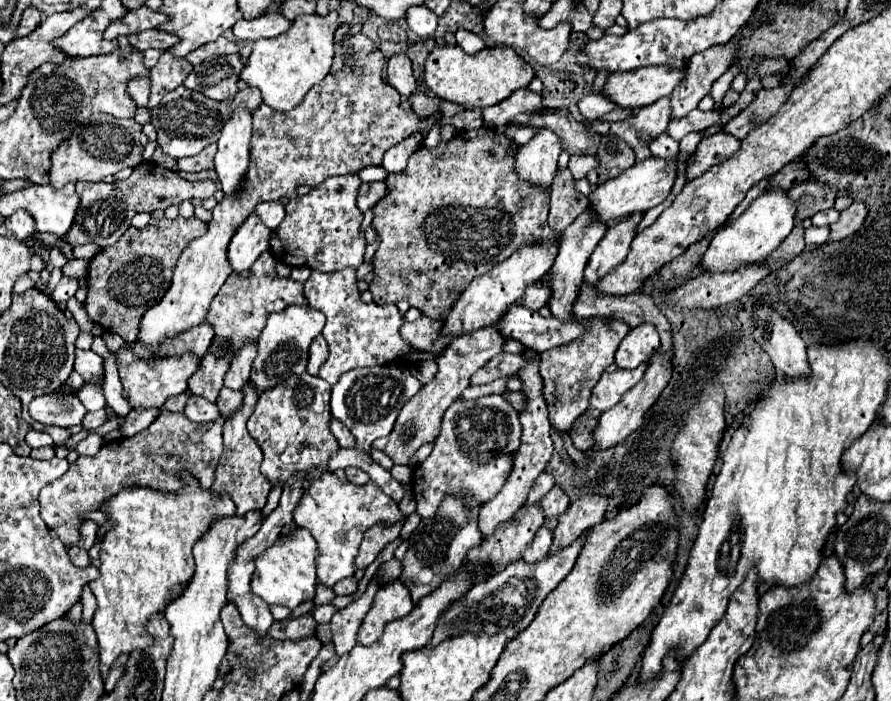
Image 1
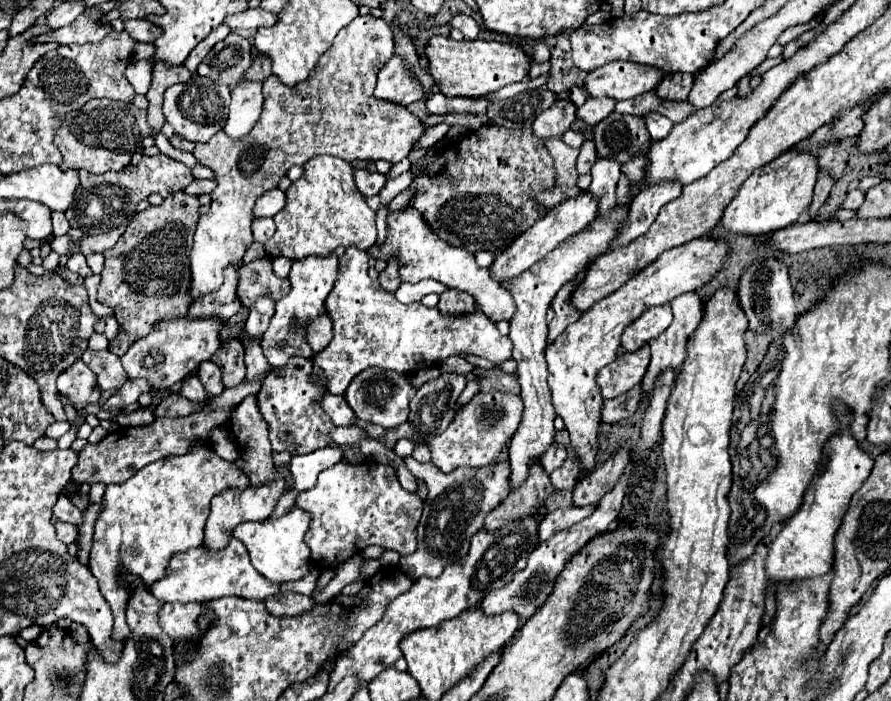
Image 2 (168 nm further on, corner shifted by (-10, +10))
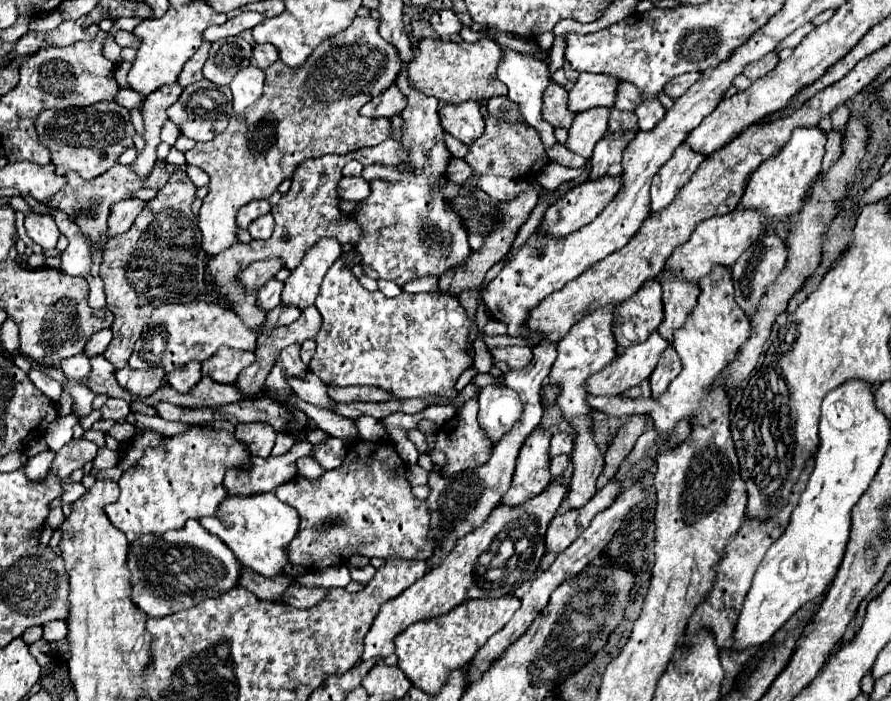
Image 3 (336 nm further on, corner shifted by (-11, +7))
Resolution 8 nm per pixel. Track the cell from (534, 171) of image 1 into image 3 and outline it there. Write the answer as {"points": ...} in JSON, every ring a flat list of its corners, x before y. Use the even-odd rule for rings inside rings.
{"points":[[553,81,549,83,547,91,543,93,541,115,553,127,563,127,563,129,569,129,571,127,575,113,567,111,567,91,561,85,557,85]]}

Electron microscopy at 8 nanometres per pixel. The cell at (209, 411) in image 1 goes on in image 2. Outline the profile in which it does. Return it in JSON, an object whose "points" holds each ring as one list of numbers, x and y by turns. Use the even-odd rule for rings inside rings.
{"points":[[194,374,186,376,186,380,182,380,182,396,188,398,188,400,192,400,192,402,202,402,202,400,208,398,206,390,202,388,200,380]]}

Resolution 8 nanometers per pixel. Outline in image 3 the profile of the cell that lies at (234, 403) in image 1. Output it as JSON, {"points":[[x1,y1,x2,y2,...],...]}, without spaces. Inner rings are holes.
{"points":[[221,347,211,359,203,361,201,373,219,381,219,383,235,383,237,375,255,361,255,355,249,351,237,351,231,347]]}

